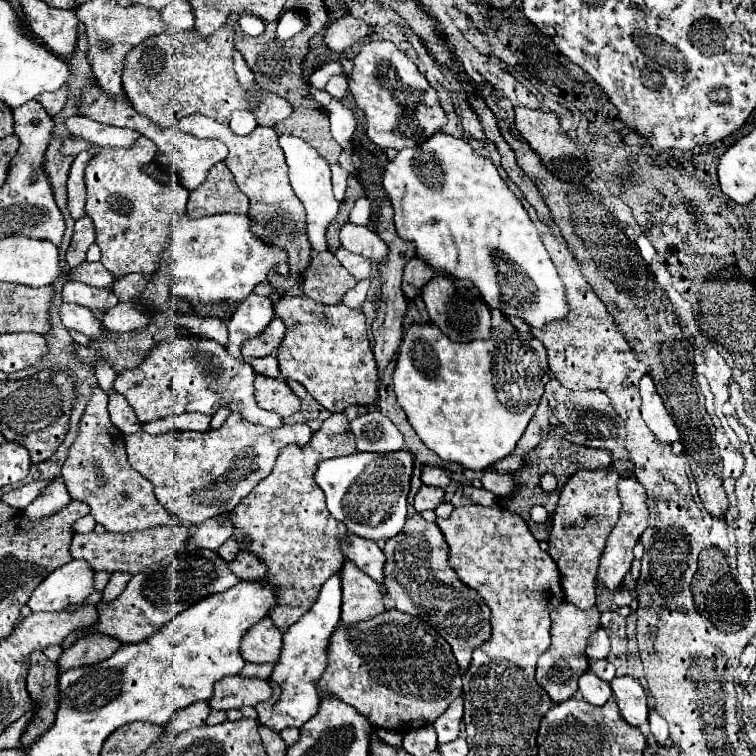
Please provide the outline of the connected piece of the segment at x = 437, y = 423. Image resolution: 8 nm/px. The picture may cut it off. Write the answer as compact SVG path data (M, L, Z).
M504 317L498 327L492 327L488 339L472 343L450 341L434 323L412 323L402 335L392 379L398 405L404 409L422 443L444 461L456 461L466 469L480 471L514 451L540 403L544 385L550 381L548 373L546 347L526 325L518 327L516 321Z

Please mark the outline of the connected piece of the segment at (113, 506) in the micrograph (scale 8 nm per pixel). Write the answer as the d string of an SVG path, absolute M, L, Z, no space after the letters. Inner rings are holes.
M94 387L84 419L80 421L80 435L76 437L64 461L62 477L72 499L88 503L92 509L90 515L112 533L144 531L156 525L174 525L188 529L196 527L196 523L182 521L180 517L166 511L156 501L152 483L128 465L124 433L112 425L108 415L108 395L100 387Z

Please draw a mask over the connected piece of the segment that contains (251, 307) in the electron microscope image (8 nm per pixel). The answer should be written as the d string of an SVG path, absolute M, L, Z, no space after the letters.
M256 293L248 295L248 299L244 299L244 303L238 305L228 323L228 355L232 355L234 359L243 359L243 355L240 354L242 343L262 333L272 321L272 313L274 311L268 297L260 297Z

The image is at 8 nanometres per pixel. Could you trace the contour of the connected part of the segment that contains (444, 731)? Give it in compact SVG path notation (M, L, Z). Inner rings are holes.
M462 697L454 699L452 705L448 707L448 711L436 719L434 729L438 733L438 743L448 743L452 739L458 737L460 731L460 721L464 715L464 707L462 707Z

